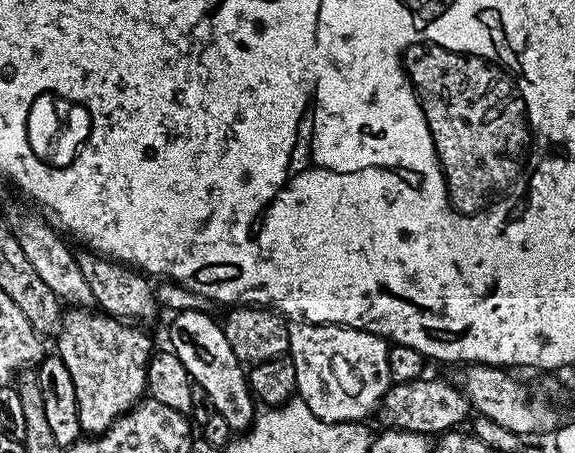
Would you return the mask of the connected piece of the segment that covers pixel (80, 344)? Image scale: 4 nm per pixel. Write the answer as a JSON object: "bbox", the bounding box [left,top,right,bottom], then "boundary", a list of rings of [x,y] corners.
{"bbox":[56,306,152,433],"boundary":[[[77,306],[71,307],[63,315],[62,329],[56,337],[56,343],[58,343],[56,355],[64,362],[64,366],[68,366],[68,374],[72,374],[72,387],[76,389],[78,421],[83,433],[107,432],[125,412],[129,412],[147,395],[146,371],[150,365],[152,347],[150,348],[149,336],[138,328],[141,327],[116,320],[113,316],[105,315],[101,311],[90,311]]]}

